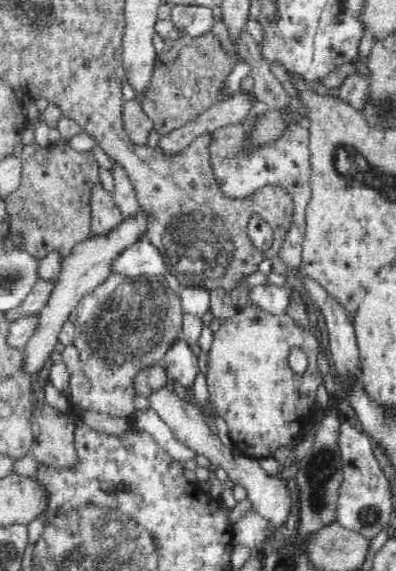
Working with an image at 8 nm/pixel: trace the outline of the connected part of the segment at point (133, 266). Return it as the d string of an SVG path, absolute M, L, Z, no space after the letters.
M147 235L142 237L136 244L129 246L112 265L111 272L128 275L162 275L171 290L179 292L181 284L177 274L170 272L162 252L151 242Z

